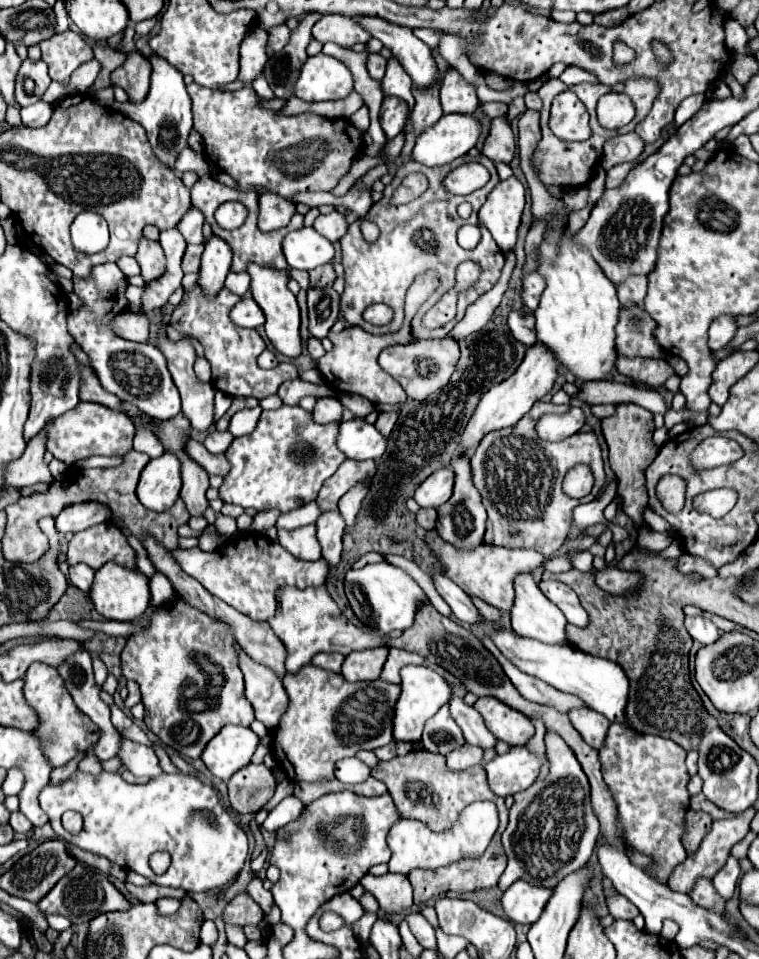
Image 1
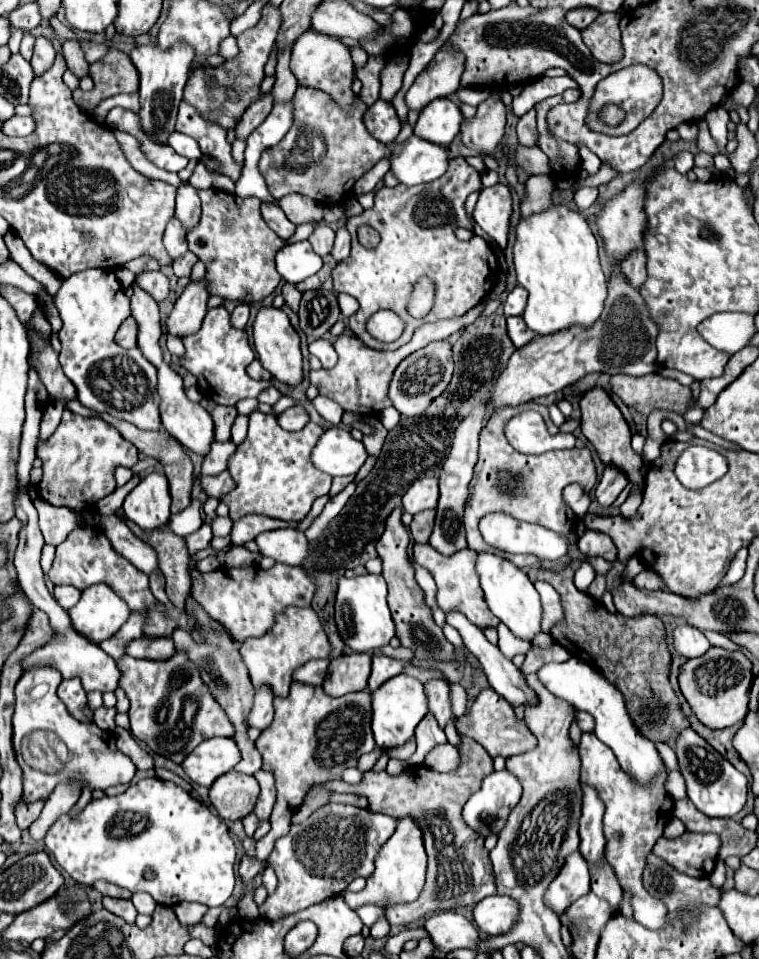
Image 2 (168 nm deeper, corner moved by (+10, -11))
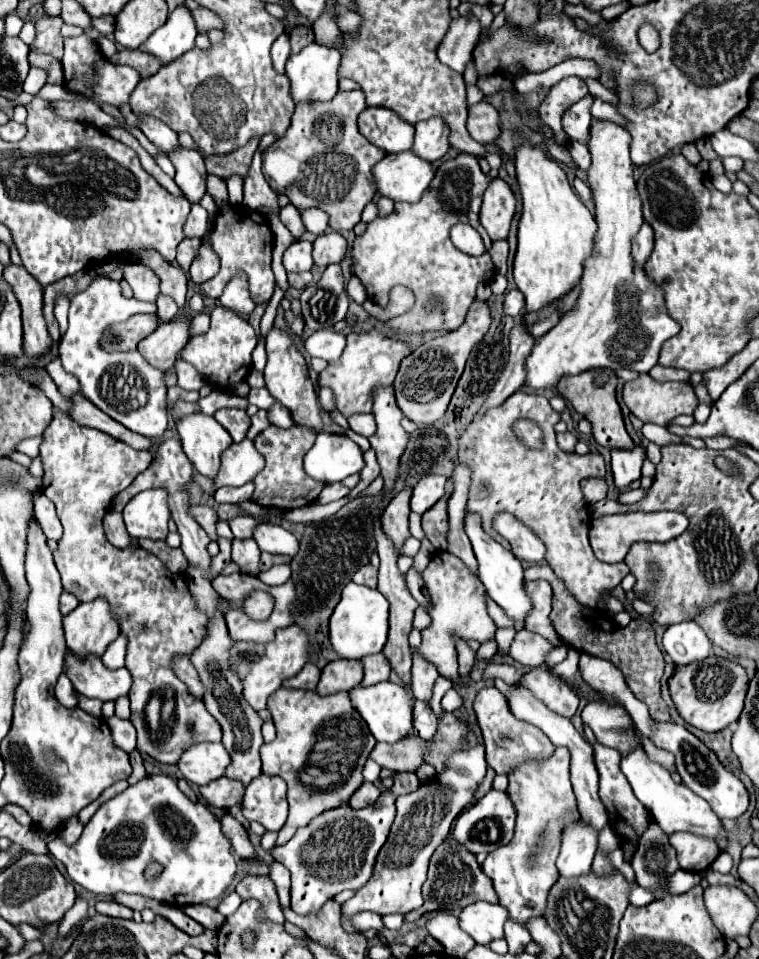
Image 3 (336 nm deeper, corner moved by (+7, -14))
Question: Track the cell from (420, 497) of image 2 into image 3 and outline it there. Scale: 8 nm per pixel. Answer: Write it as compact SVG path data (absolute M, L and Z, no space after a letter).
M423 476L423 480L419 480L419 484L413 488L411 510L417 514L425 514L435 502L439 502L445 496L445 482L445 476Z

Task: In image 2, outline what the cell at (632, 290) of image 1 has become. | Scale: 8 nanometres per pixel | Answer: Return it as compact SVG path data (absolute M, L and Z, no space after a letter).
M636 249L636 253L630 253L622 265L620 265L622 273L628 277L628 281L634 287L640 287L646 281L646 251L644 249Z

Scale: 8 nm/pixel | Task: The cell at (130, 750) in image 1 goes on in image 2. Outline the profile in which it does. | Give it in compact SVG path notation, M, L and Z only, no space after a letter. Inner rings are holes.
M40 667L40 669L26 669L20 677L20 681L16 683L16 711L14 711L14 719L12 719L12 725L14 725L12 745L16 751L16 759L22 767L22 785L24 785L22 797L26 803L48 799L48 795L52 793L52 789L58 783L78 781L78 783L82 783L82 787L104 791L112 785L130 783L136 773L132 759L128 755L124 755L122 751L118 751L114 733L102 731L96 723L84 725L68 713L66 705L56 695L56 687L60 685L60 681L62 681L62 677L60 677L60 673L56 673L56 669ZM36 729L54 731L68 745L70 761L66 763L66 767L60 773L52 773L52 775L42 773L42 771L36 771L24 763L24 759L20 755L20 741L24 735L28 735L30 731L36 731Z

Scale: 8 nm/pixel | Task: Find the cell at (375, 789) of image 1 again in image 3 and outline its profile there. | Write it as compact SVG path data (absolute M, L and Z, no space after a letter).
M361 784L357 790L355 790L355 794L351 796L351 800L349 800L349 806L351 808L355 808L355 810L359 810L359 808L367 808L367 806L371 806L371 804L375 804L375 800L379 798L379 788L375 786L375 784Z

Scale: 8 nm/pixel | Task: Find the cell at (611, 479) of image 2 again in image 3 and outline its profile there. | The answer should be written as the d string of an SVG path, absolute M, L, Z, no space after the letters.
M637 446L633 450L611 450L611 470L613 482L619 490L627 488L631 482L641 478L643 464L643 448Z

